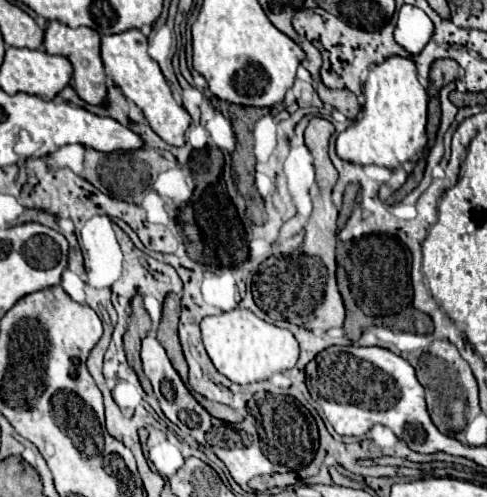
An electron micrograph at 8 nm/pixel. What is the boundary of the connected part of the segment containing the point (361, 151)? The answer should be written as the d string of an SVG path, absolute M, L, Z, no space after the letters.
M393 56L369 70L363 96L363 116L337 136L335 150L341 160L361 166L375 164L395 170L403 162L409 162L419 150L423 150L427 144L427 92L419 84L415 64L409 58Z

